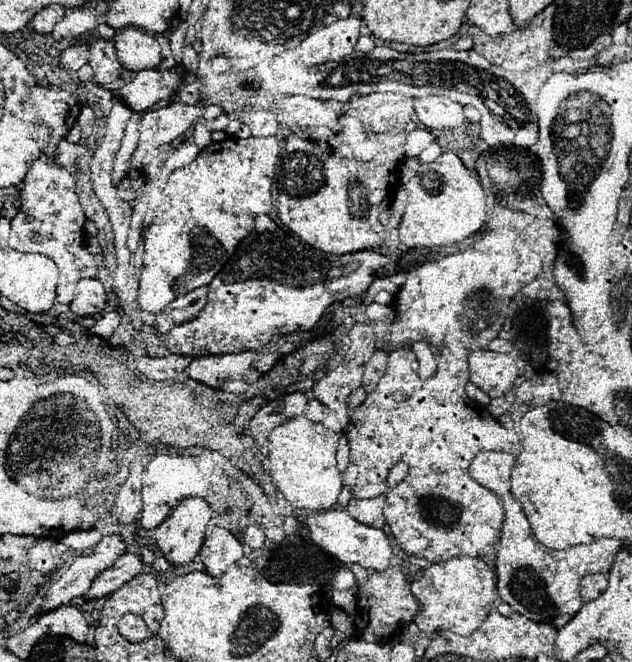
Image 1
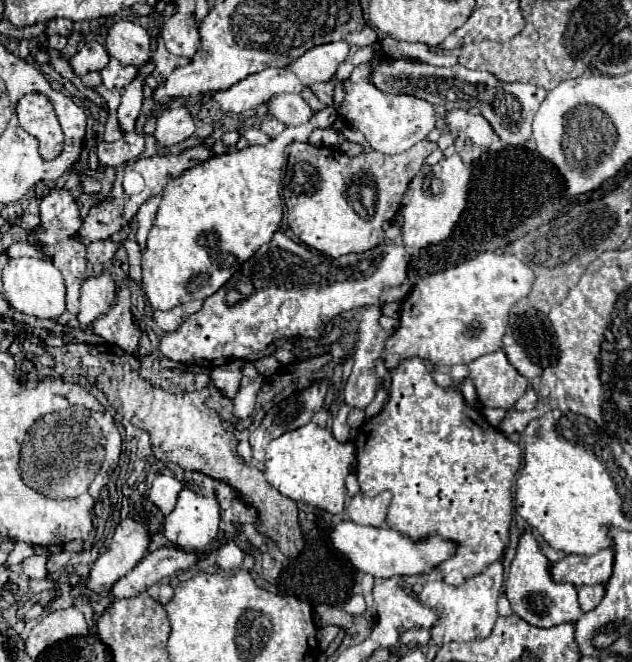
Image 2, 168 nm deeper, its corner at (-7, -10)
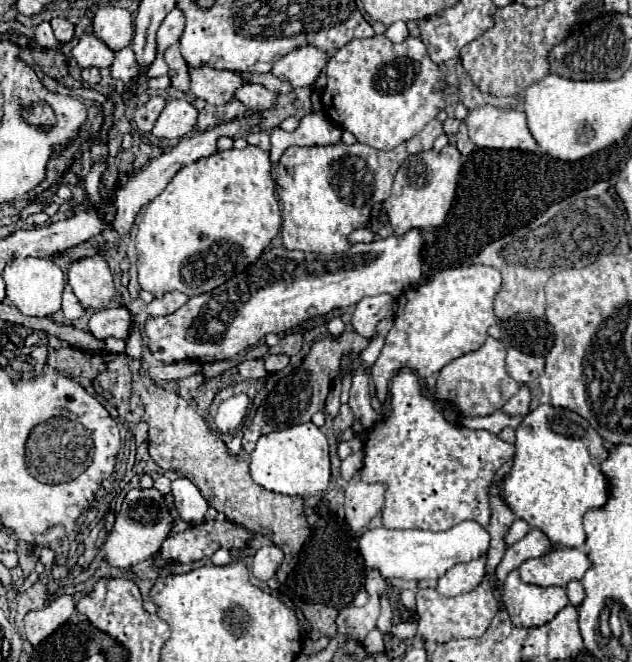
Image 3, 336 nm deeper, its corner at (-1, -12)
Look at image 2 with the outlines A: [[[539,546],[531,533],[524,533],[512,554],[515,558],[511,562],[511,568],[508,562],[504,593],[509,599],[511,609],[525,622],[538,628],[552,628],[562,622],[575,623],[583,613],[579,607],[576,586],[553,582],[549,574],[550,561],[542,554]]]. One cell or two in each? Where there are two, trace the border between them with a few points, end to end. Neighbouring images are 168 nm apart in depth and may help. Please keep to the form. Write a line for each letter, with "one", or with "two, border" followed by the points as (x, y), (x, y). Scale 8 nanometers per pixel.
A: one

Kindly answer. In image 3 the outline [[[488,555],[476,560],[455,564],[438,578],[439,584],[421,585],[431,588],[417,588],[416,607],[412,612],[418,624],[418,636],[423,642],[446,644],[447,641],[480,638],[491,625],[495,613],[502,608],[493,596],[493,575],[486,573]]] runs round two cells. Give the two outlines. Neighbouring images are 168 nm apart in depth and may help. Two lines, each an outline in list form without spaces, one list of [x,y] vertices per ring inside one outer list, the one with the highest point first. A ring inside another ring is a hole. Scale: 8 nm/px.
[[[485,553],[476,560],[455,564],[441,578],[438,578],[439,584],[434,584],[436,590],[448,597],[470,592],[483,580],[487,558],[488,555]]]
[[[486,573],[483,580],[481,583],[479,583],[476,588],[473,588],[473,590],[470,590],[470,592],[465,592],[463,594],[458,594],[457,596],[453,597],[448,597],[448,596],[443,596],[439,591],[436,590],[436,587],[434,585],[421,585],[422,586],[431,586],[431,588],[417,588],[416,590],[416,607],[412,609],[412,612],[417,612],[417,615],[414,614],[414,618],[416,618],[416,624],[418,624],[418,636],[423,638],[423,642],[427,641],[430,643],[436,642],[438,644],[446,644],[447,641],[453,639],[453,640],[459,640],[459,639],[473,639],[473,638],[480,638],[480,636],[483,636],[485,634],[485,631],[489,626],[491,625],[491,622],[493,621],[493,618],[495,617],[495,613],[497,613],[500,608],[502,608],[500,603],[497,603],[497,600],[495,600],[495,597],[493,596],[493,591],[492,591],[492,585],[493,585],[493,575]]]

